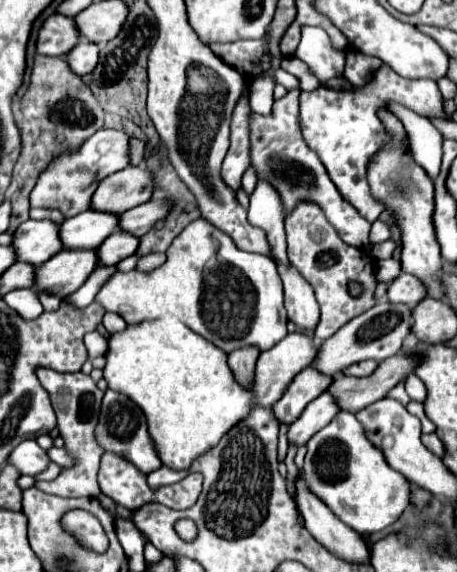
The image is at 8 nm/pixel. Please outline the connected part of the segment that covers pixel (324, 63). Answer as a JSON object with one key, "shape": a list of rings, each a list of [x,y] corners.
{"shape":[[[305,26],[302,28],[301,40],[294,55],[309,64],[313,74],[325,84],[327,80],[341,76],[347,52],[349,46],[341,50],[335,48],[323,28]]]}

